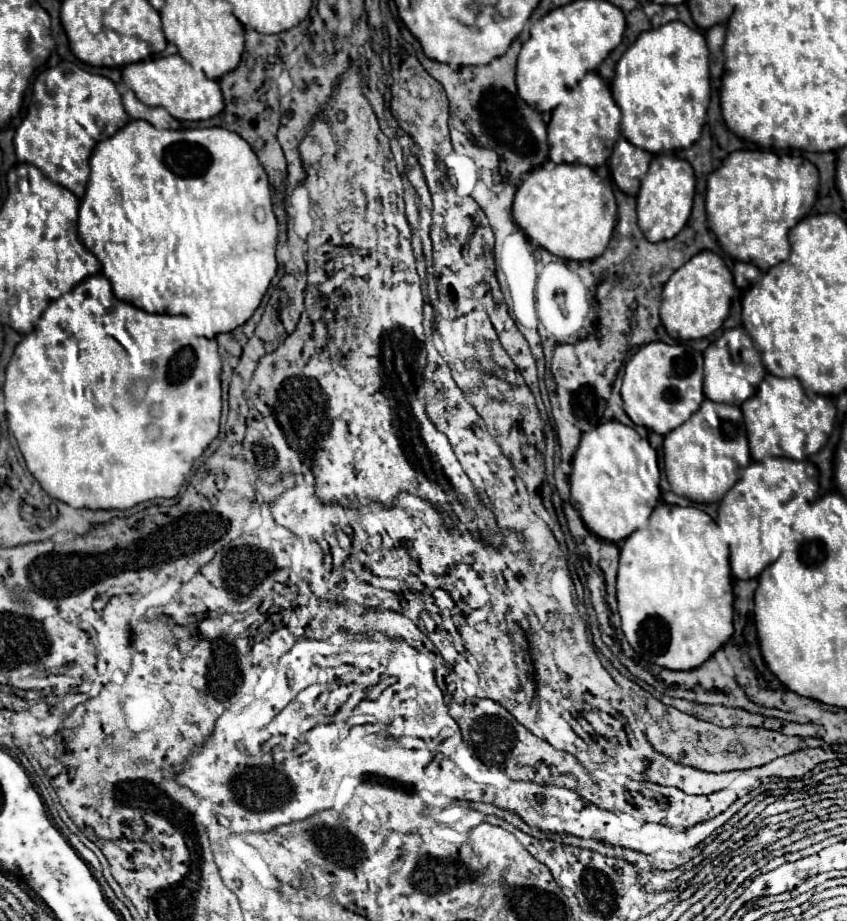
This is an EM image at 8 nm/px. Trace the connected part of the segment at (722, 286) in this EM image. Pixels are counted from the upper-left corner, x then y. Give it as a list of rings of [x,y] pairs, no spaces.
[[[702,250],[700,254],[692,256],[682,268],[678,268],[664,284],[660,304],[662,324],[672,338],[676,338],[676,334],[680,340],[706,338],[714,334],[718,328],[722,328],[730,312],[732,294],[734,294],[734,280],[724,260],[710,250]]]

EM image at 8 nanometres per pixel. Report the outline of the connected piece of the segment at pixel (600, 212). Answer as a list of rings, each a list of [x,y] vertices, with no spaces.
[[[548,160],[522,180],[514,206],[514,220],[526,236],[566,260],[592,260],[604,254],[614,224],[616,200],[612,186],[602,180],[590,166],[584,164],[555,164]]]

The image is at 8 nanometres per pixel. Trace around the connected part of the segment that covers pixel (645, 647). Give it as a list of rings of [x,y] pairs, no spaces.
[[[660,502],[654,508],[650,526],[636,530],[622,542],[616,596],[622,632],[636,654],[668,670],[692,670],[702,666],[734,634],[734,594],[728,546],[722,542],[716,522],[694,506],[682,508]]]

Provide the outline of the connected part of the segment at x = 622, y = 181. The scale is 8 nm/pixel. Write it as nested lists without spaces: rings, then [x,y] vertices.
[[[620,138],[614,146],[610,162],[608,162],[615,185],[624,194],[636,196],[638,182],[646,174],[650,160],[652,160],[650,152],[636,148],[626,138]]]

